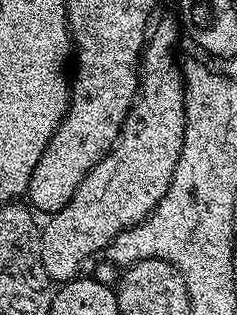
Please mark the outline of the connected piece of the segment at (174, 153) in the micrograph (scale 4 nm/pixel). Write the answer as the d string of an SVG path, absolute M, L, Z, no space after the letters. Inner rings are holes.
M162 17L159 21L157 18L142 46L142 59L136 70L138 93L116 143L108 155L92 167L70 202L53 214L41 230L42 263L54 283L65 283L79 276L81 269L78 268L93 253L101 254L120 231L139 225L157 207L160 199L164 199L168 183L172 183L184 143L186 82L182 80L179 58L174 58L180 25L171 17ZM122 147L128 151L136 149L136 155L140 153L144 157L140 157L140 163L132 163L134 159L130 159L130 167L126 169L122 167L124 163L120 163Z

